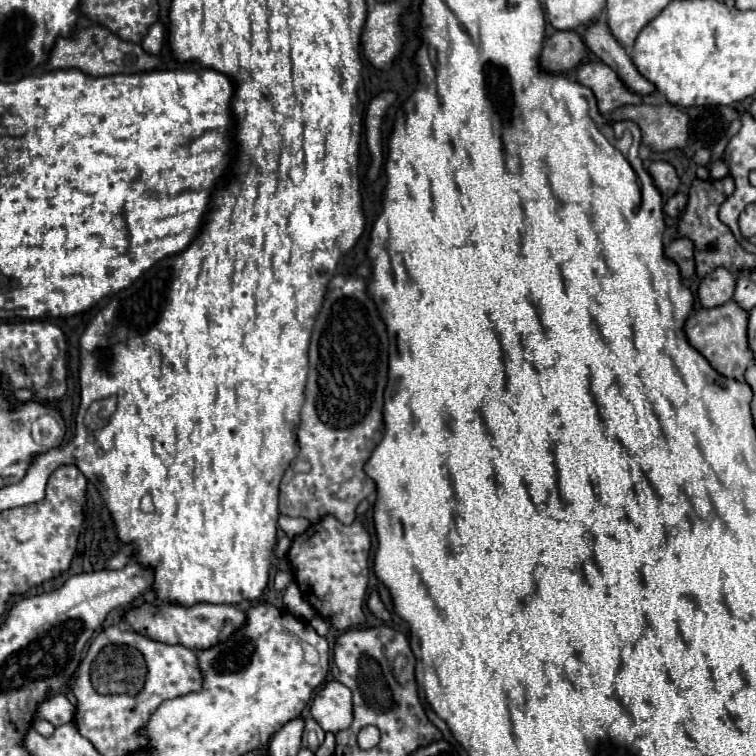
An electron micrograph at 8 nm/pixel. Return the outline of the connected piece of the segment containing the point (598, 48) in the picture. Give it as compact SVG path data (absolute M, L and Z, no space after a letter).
M603 20L593 22L585 30L583 42L603 64L607 64L609 68L613 68L617 72L619 80L625 84L627 90L631 90L639 96L649 96L655 92L655 86L649 80L645 80L643 76L639 76L635 64L631 62L631 58L627 56L623 46L611 36L611 32Z

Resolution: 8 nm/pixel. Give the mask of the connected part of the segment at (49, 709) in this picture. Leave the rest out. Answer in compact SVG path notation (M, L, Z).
M56 693L49 700L45 700L43 704L39 704L39 716L35 716L35 718L43 718L43 720L49 720L53 726L59 726L59 724L71 722L73 716L75 716L75 708L66 695Z

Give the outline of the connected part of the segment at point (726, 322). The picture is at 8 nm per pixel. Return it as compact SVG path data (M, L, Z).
M729 300L727 304L717 308L699 308L687 318L683 330L689 344L699 350L721 376L739 382L743 380L743 374L751 364L753 356L747 344L747 312L739 308L739 304Z

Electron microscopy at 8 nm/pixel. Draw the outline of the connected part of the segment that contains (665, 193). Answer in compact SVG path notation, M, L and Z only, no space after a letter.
M653 162L649 166L649 174L657 186L657 190L661 192L663 198L671 198L677 188L679 188L679 178L675 174L675 168L667 162Z

